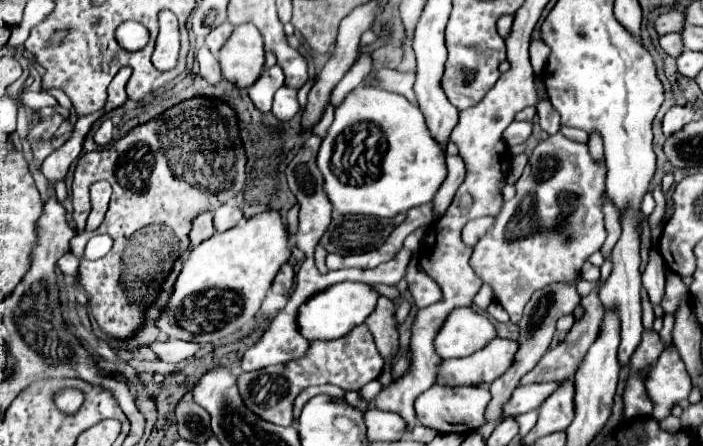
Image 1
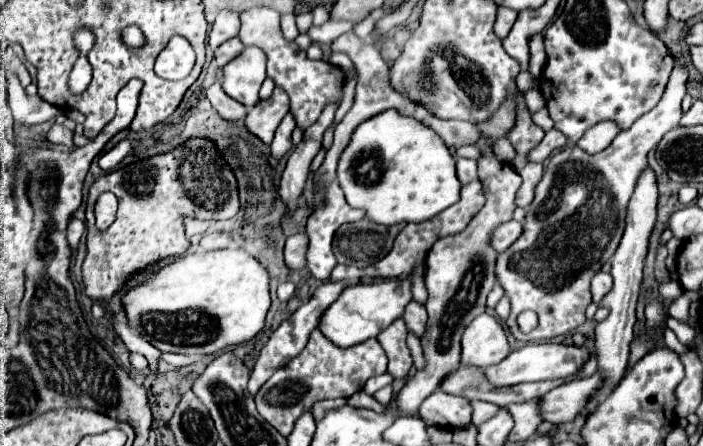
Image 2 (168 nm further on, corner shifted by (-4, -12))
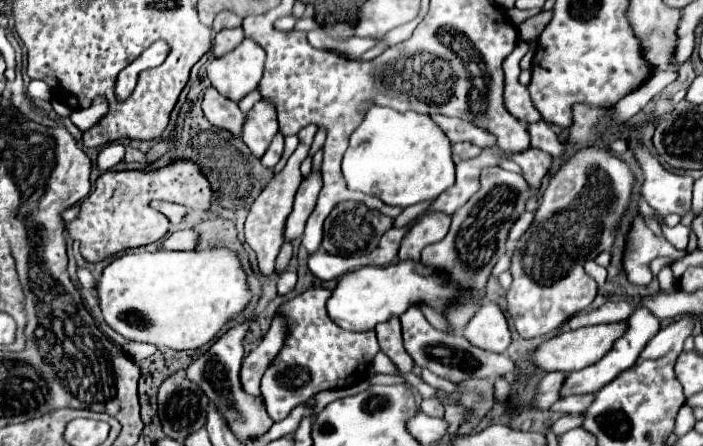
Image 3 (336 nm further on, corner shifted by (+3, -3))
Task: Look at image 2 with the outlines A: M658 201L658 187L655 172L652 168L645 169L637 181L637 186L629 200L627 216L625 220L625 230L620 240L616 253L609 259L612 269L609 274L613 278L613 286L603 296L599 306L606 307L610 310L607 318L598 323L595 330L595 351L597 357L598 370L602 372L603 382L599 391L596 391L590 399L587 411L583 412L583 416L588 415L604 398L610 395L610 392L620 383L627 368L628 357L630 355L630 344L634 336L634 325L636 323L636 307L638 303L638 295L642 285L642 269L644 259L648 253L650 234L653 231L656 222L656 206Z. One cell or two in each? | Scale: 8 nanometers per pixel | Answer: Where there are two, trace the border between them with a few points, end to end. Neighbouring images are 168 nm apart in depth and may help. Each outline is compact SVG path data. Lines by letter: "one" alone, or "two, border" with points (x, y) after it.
A: one

